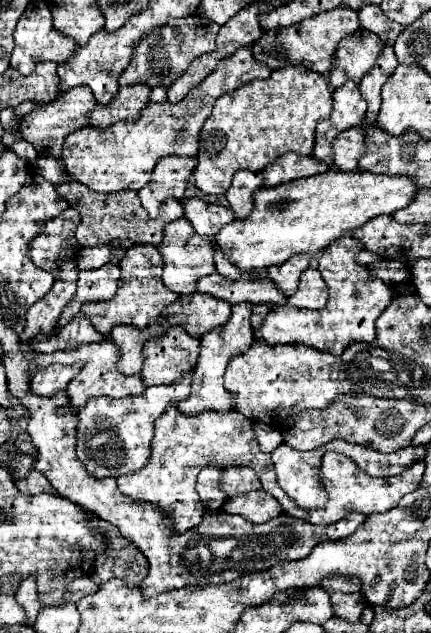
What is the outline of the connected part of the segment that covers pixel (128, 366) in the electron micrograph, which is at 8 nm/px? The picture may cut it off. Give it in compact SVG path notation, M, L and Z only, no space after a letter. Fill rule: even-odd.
M117 325L110 333L110 339L114 341L114 345L120 351L120 359L118 359L118 371L122 375L130 376L140 373L144 356L142 349L144 343L148 341L150 329L138 329L131 325Z

